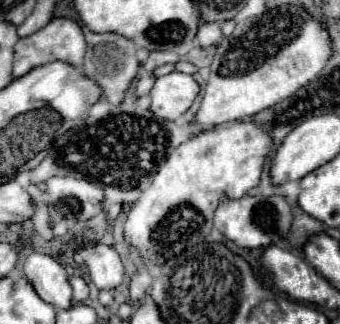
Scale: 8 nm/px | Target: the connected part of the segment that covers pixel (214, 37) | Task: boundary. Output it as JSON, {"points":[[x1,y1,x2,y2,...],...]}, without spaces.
{"points":[[203,23,197,31,197,45,201,49,207,49,211,45,217,45,221,41,221,25,219,23]]}

